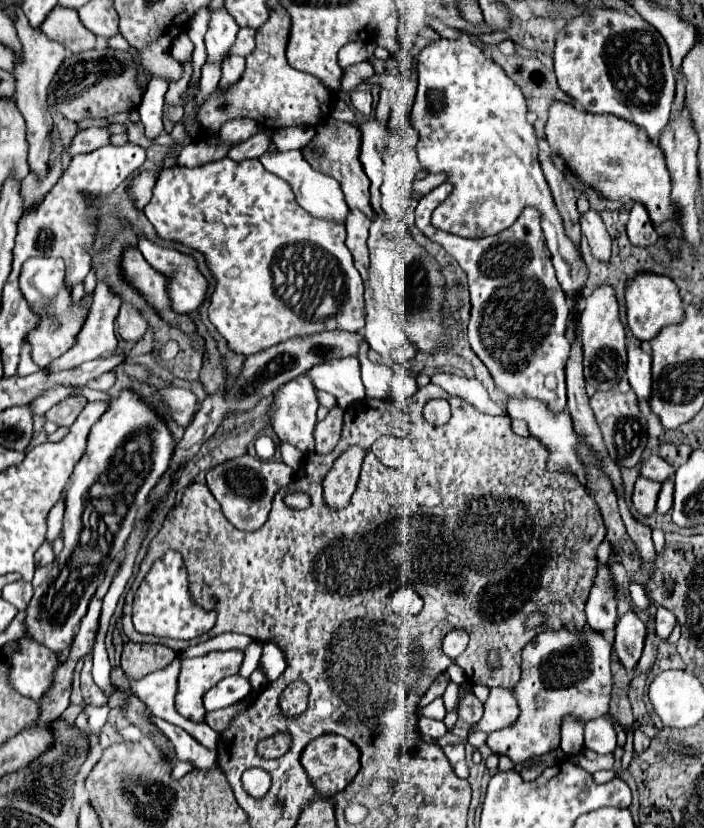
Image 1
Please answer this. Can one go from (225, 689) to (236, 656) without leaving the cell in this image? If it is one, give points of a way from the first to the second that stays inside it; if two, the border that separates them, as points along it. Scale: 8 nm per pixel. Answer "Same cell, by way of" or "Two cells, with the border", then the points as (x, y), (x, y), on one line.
Two cells, with the border (207, 711), (203, 703), (203, 697), (206, 695), (206, 692), (218, 684), (220, 680), (239, 673)

